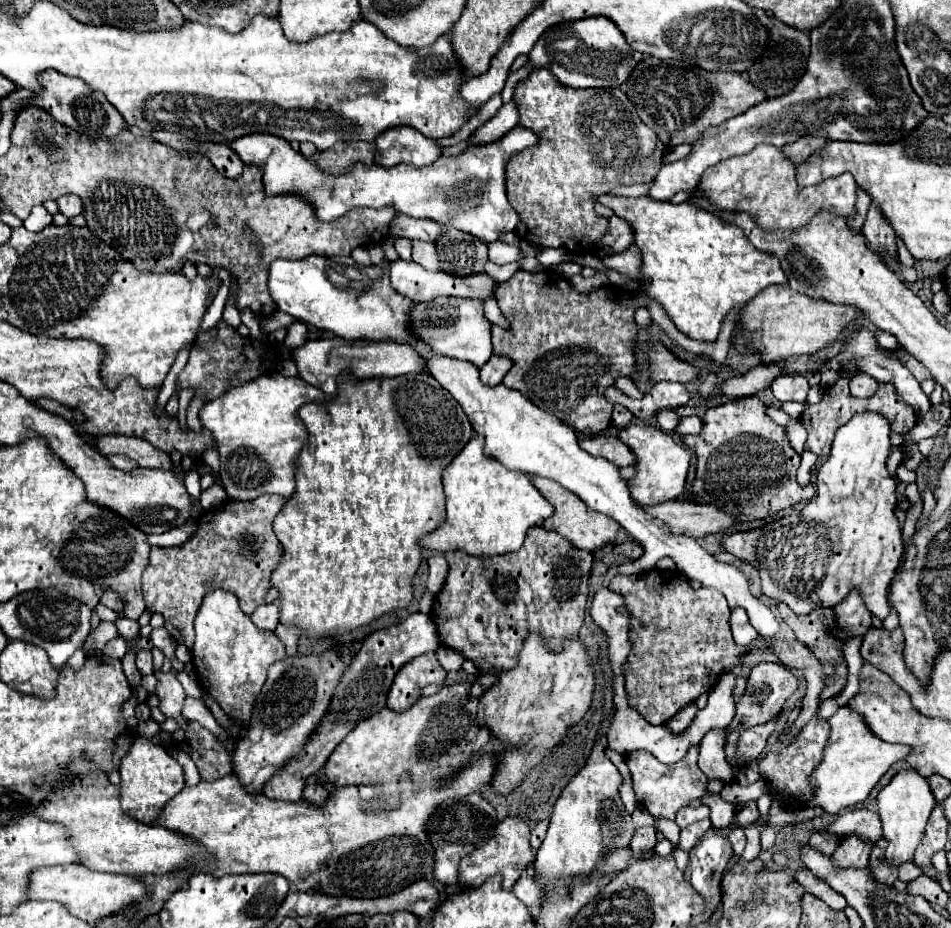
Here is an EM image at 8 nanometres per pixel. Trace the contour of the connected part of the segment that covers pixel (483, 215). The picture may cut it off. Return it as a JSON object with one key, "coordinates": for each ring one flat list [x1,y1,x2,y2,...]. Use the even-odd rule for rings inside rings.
{"coordinates":[[517,126,497,140,497,144,469,146,457,156,441,156,425,168,415,170,407,164,397,164,393,168,357,164,349,174,337,178,323,174,311,160,295,152,287,140,281,140,273,134,249,134,231,142,231,148,245,164,257,164,263,170,267,194,301,194,313,204,317,218,323,222,337,220,357,206,393,206,399,214,407,214,411,218,429,218,469,232,485,242,495,242,501,232,513,230,519,222,519,214,507,200,505,164,515,152,535,146,537,142,539,136,533,130]]}

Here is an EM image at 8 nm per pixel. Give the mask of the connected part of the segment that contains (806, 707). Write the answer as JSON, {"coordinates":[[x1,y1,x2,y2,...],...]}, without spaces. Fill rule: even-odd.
{"coordinates":[[799,640,793,642,773,642,771,650,777,654,777,658,789,666,789,668,797,668,803,672,805,676,805,684,807,684,807,694,803,698,803,708,799,718,795,720,791,732,799,732,801,726,805,726,819,710,819,700,821,700,821,692,827,688,827,680,835,676,835,668,833,664,819,660,809,646,801,644]]}

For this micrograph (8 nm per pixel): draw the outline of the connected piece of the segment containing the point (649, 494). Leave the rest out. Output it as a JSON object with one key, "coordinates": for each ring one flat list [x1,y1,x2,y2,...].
{"coordinates":[[629,424,619,432,619,438,635,452,637,456,637,474,629,480,629,490,633,498,643,506,653,506,669,500,681,500,685,496,685,482,689,472,691,454,679,446,667,432,655,426]]}

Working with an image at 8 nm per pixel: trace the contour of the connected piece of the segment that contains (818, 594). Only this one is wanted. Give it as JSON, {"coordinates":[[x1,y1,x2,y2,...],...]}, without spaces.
{"coordinates":[[857,412,845,426,835,434,831,454,827,462,817,468,817,498,809,500,803,508,803,520,773,520,773,536,785,546,771,546,771,522,749,530,735,532,723,538,723,548,733,556,751,562,761,574,761,590,775,602,785,602,795,614,809,614,817,602,823,606,839,604,853,588,861,590,865,606,873,616,885,618,889,614,887,586,893,578,893,572,899,566,903,544,901,544,901,526,895,516,897,508,897,480,887,470,887,458,891,454,891,424,879,412]]}

